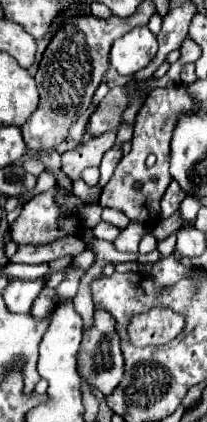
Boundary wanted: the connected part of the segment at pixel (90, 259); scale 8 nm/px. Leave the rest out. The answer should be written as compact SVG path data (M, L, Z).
M83 250L79 256L75 256L75 258L73 258L71 266L81 268L81 270L87 270L87 268L91 268L91 264L93 264L93 262L95 262L95 254L93 254L91 250Z

